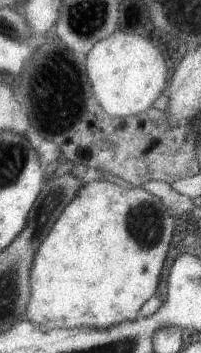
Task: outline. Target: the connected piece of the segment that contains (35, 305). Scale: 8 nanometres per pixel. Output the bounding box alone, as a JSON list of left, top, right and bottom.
[24,180,174,328]

